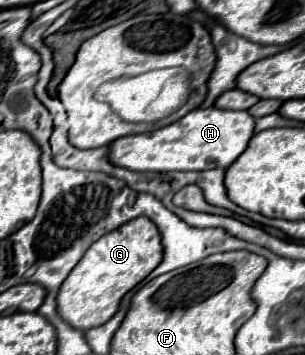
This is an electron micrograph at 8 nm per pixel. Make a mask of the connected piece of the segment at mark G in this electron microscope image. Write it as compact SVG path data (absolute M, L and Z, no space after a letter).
M136 217L116 231L102 235L82 255L58 293L58 313L68 325L88 331L114 317L120 299L134 289L162 261L162 243L156 225L148 217Z

